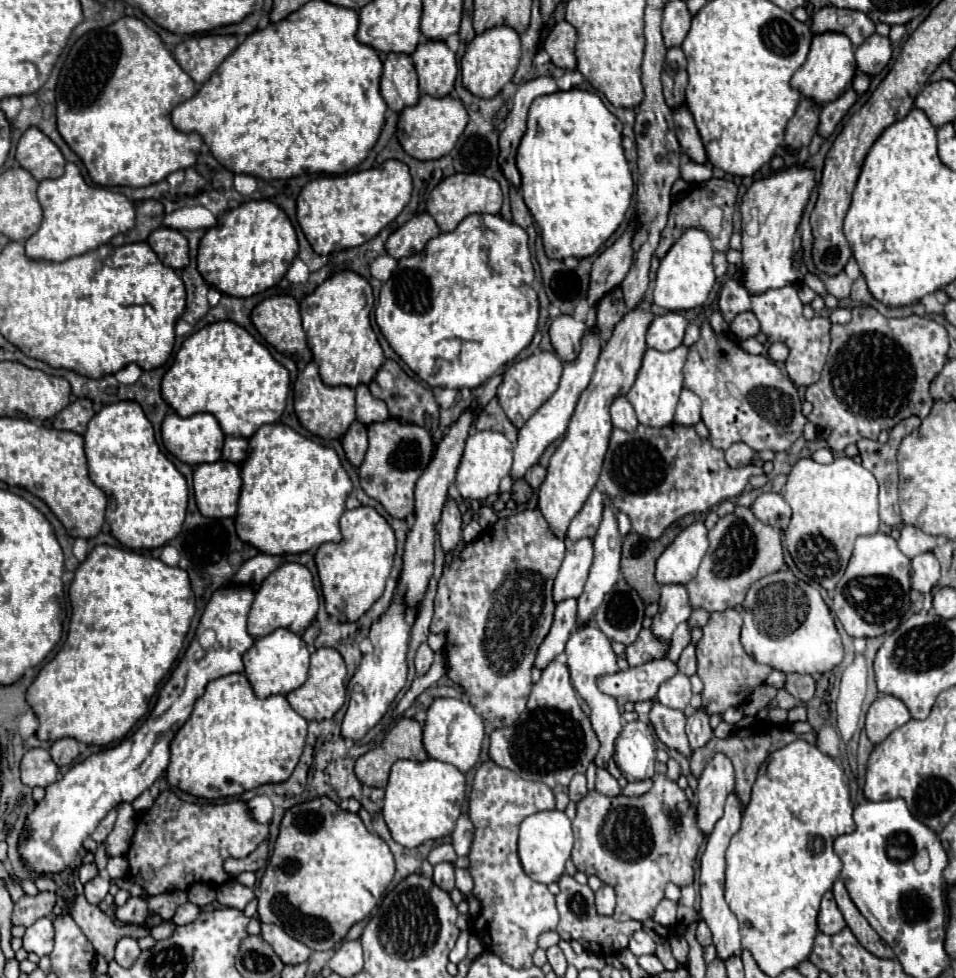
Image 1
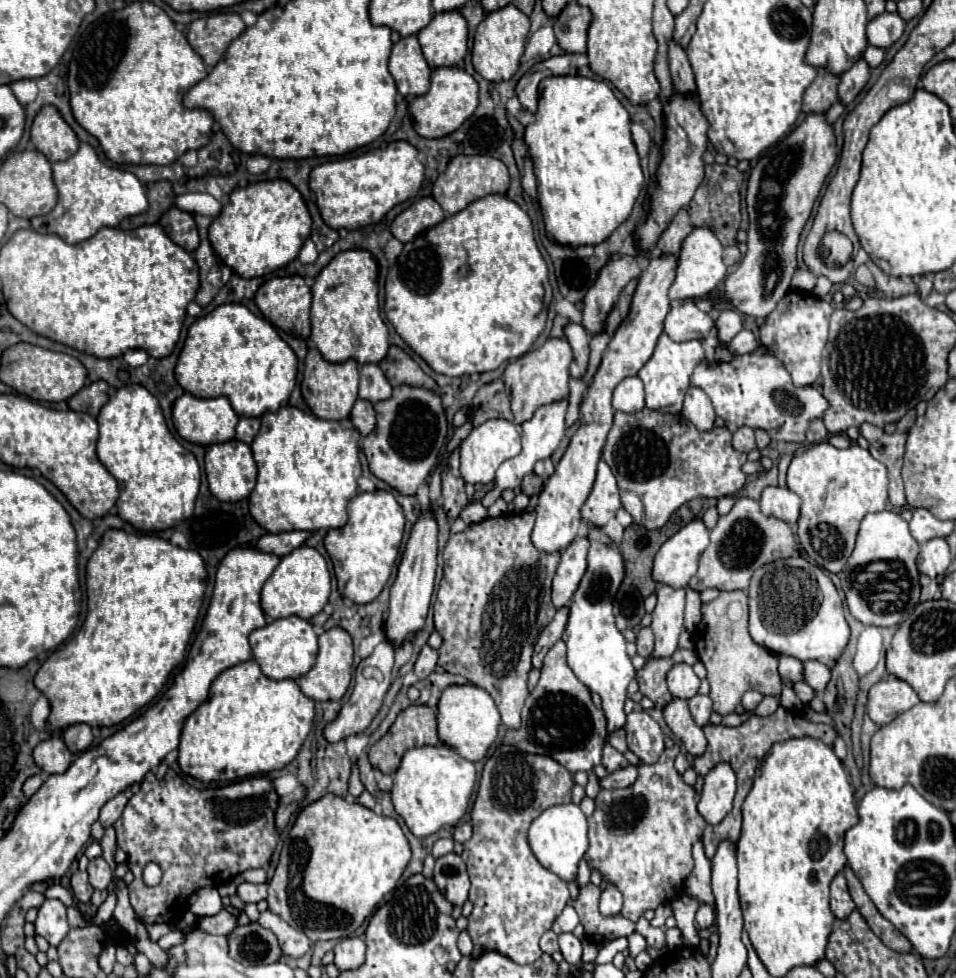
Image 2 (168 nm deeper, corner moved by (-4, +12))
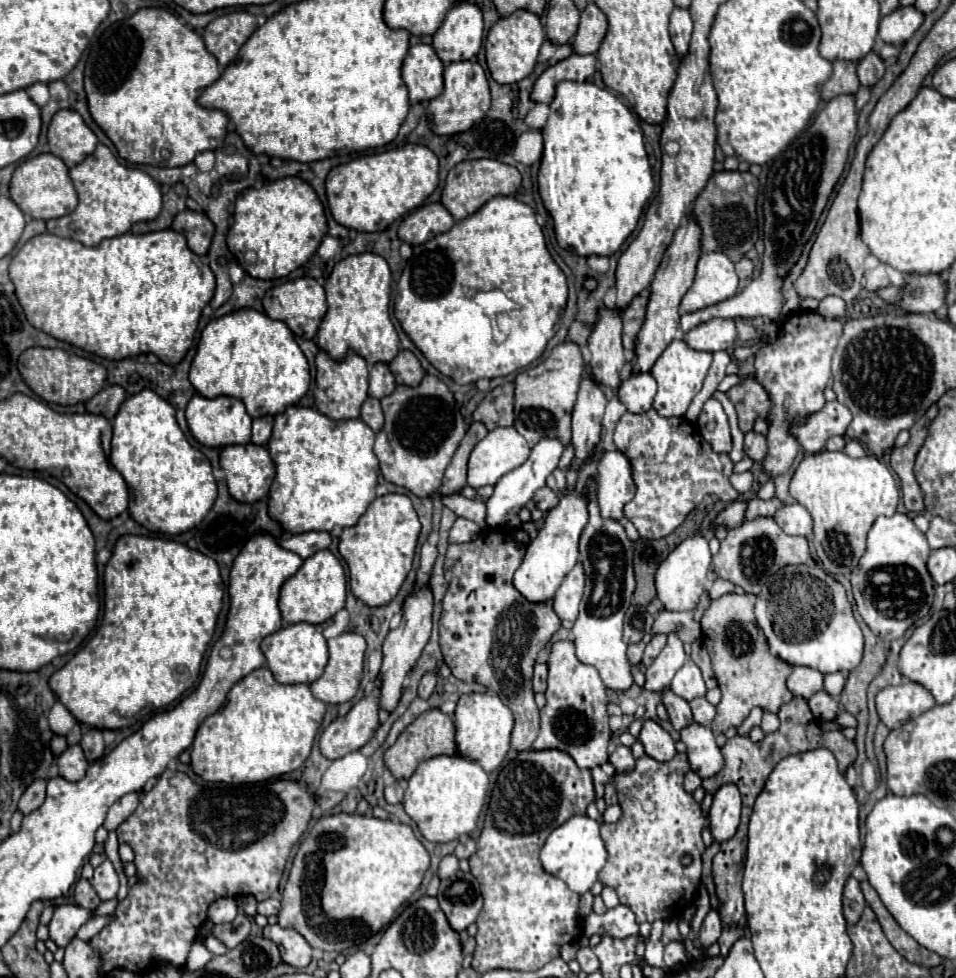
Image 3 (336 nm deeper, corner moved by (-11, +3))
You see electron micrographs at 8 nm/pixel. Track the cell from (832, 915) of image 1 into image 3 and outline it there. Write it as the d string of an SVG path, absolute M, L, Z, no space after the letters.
M854 877L848 879L842 897L844 897L842 899L844 901L844 919L846 919L848 925L854 925L860 919L860 915L862 915L862 911L866 907L860 885L858 885L858 881Z

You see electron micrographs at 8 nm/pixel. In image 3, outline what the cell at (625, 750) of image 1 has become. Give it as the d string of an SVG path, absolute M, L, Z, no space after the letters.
M644 721L638 741L644 745L648 757L656 761L670 761L676 755L674 739L654 721Z

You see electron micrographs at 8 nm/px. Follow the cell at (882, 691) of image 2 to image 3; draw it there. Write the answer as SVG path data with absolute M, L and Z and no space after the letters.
M904 681L896 687L886 687L876 695L876 711L888 729L898 729L904 721L932 709L932 693L914 681Z

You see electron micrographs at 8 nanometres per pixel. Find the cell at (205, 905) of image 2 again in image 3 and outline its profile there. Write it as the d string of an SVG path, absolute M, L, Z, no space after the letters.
M220 897L216 899L208 909L208 919L212 923L230 923L238 915L236 901L232 897Z

